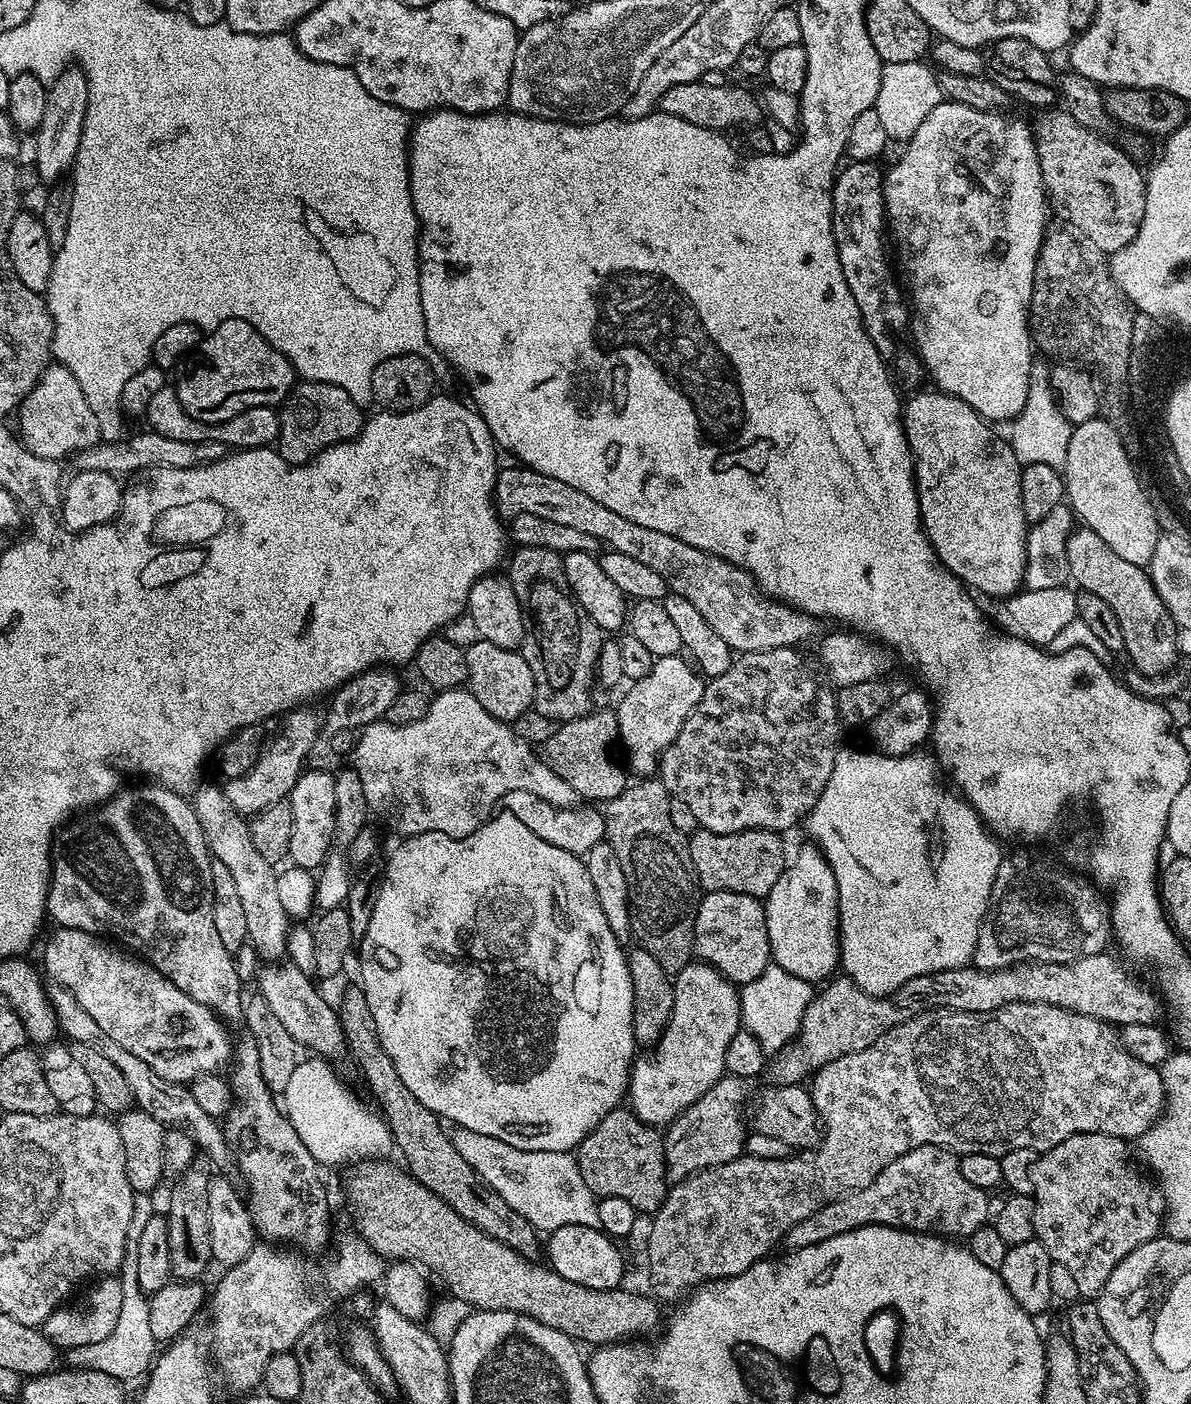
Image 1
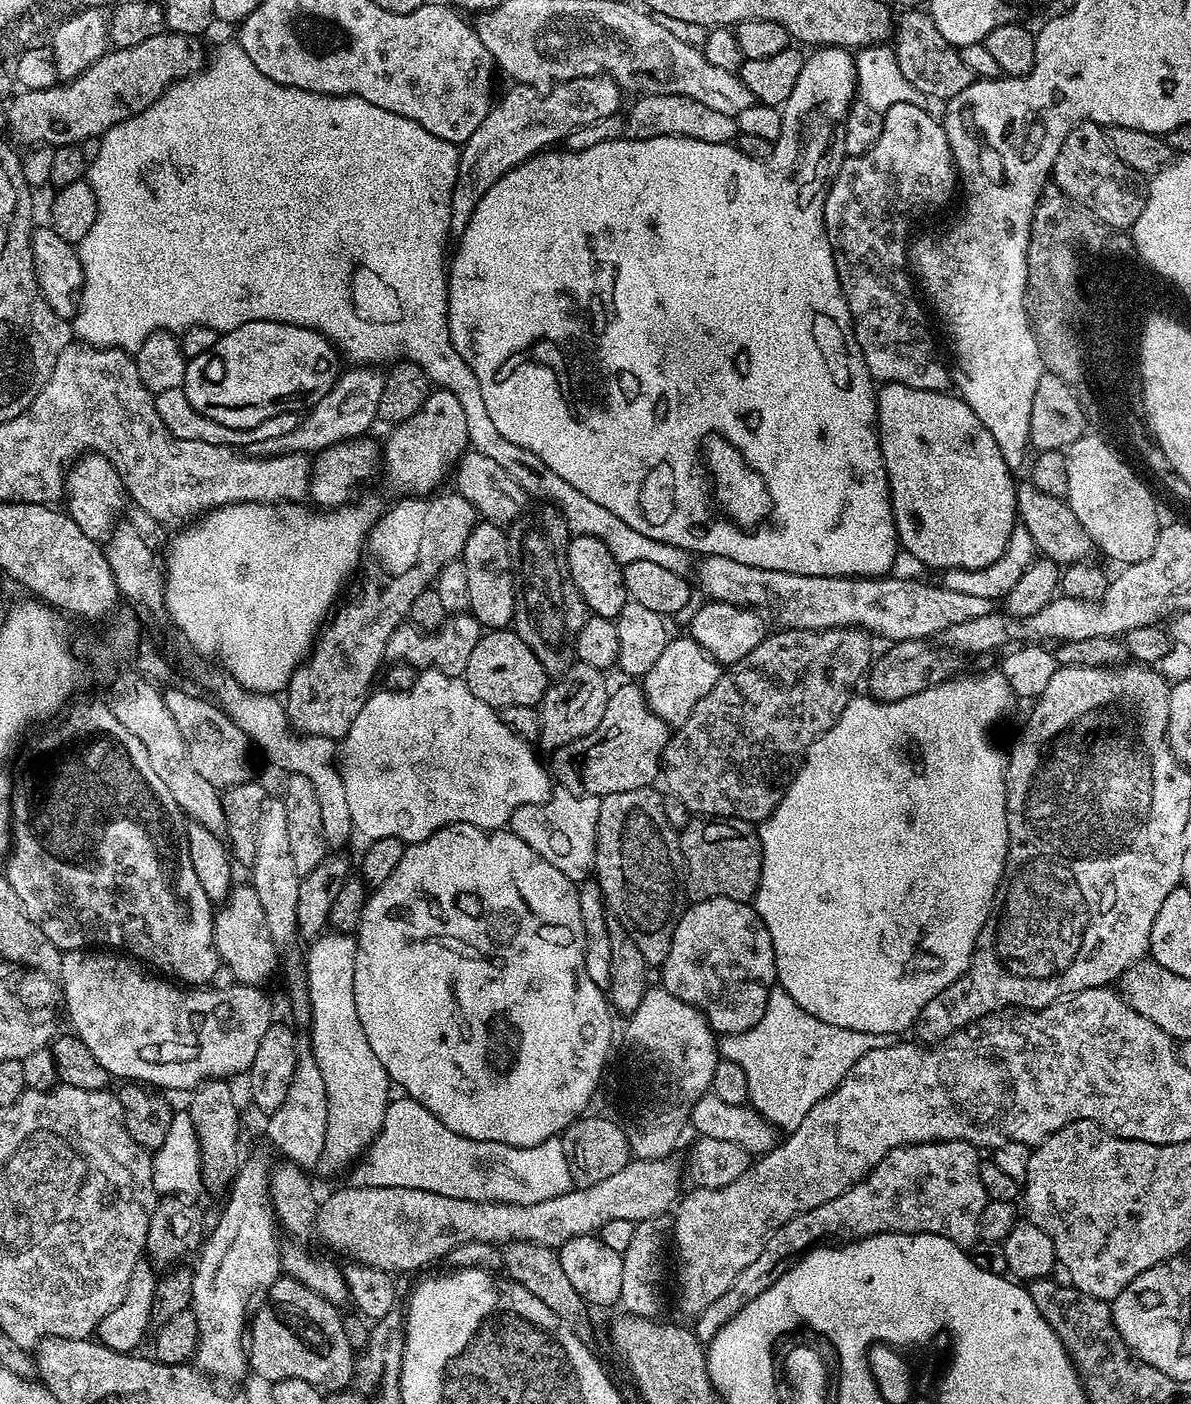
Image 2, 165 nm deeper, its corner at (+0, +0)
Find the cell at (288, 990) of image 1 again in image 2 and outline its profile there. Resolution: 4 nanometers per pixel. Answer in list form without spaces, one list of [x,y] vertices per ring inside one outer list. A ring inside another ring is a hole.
[[[240,886],[233,887],[232,891],[229,892],[224,901],[219,905],[219,907],[215,909],[214,915],[212,917],[212,925],[214,926],[214,942],[216,943],[216,953],[220,956],[221,965],[223,965],[225,969],[229,968],[229,970],[232,971],[231,979],[235,981],[235,983],[254,984],[260,986],[265,983],[263,980],[266,979],[267,976],[275,970],[275,968],[277,971],[278,956],[276,960],[276,952],[278,952],[278,946],[270,938],[270,926],[266,926],[266,914],[262,910],[262,902],[258,902],[258,894],[252,889],[251,886],[244,886],[244,888],[240,888]]]

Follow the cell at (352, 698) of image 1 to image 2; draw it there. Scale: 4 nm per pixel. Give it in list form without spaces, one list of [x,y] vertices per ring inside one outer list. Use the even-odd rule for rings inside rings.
[[[452,614],[435,630],[421,630],[411,622],[399,624],[390,634],[384,650],[388,662],[411,664],[417,670],[432,670],[447,676],[463,677],[466,661],[474,646],[478,646],[482,635],[482,625],[471,614]]]

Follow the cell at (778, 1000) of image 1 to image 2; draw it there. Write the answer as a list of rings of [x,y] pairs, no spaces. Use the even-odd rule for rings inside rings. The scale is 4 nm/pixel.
[[[776,986],[768,994],[762,1018],[758,1018],[758,1022],[754,1022],[750,1030],[729,1036],[721,1035],[718,1040],[718,1052],[723,1059],[738,1062],[738,1066],[742,1066],[746,1074],[751,1107],[777,1129],[791,1130],[800,1125],[802,1118],[810,1114],[810,1110],[818,1101],[829,1096],[840,1085],[850,1066],[854,1066],[854,1062],[858,1062],[862,1054],[870,1054],[870,1050],[885,1048],[893,1042],[893,1037],[886,1034],[866,1034],[862,1030],[830,1026],[830,1022],[822,1022],[814,1018],[814,1014],[806,1014],[806,1010],[802,1010],[802,1006],[798,1006],[798,1002],[794,1002],[794,998],[784,988]]]

